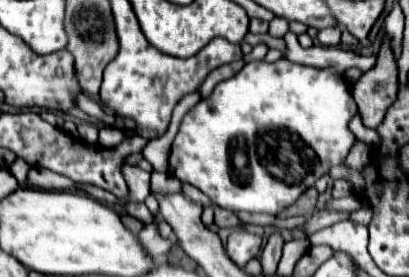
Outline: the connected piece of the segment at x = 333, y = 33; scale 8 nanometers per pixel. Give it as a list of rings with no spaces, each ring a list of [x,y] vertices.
[[[335,25],[335,27],[329,27],[329,29],[321,29],[317,39],[323,43],[323,45],[339,45],[341,41],[341,29]]]

